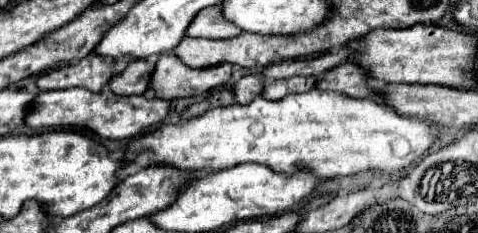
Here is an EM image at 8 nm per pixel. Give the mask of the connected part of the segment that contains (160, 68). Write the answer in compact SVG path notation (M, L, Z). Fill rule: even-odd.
M172 53L160 55L156 61L156 71L150 79L150 89L156 91L156 97L174 99L174 97L196 97L218 85L228 83L230 65L222 63L208 69L190 69L180 63Z

